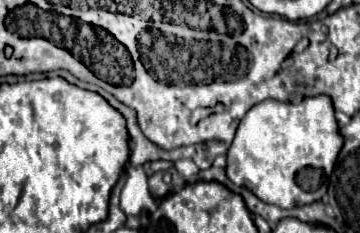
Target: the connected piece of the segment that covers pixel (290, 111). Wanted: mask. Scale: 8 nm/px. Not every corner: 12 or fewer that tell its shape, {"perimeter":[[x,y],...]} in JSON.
{"perimeter":[[329,96],[265,100],[227,178],[265,204],[327,194],[341,144]]}

